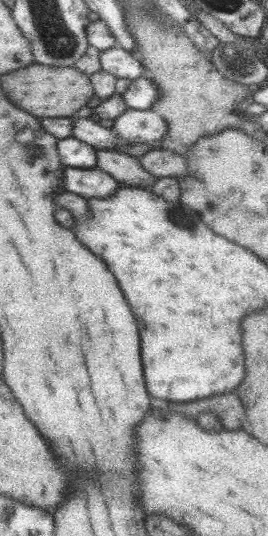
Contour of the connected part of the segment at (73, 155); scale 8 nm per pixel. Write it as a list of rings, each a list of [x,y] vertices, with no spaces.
[[[74,137],[57,139],[57,153],[64,167],[91,169],[95,167],[96,149]]]

